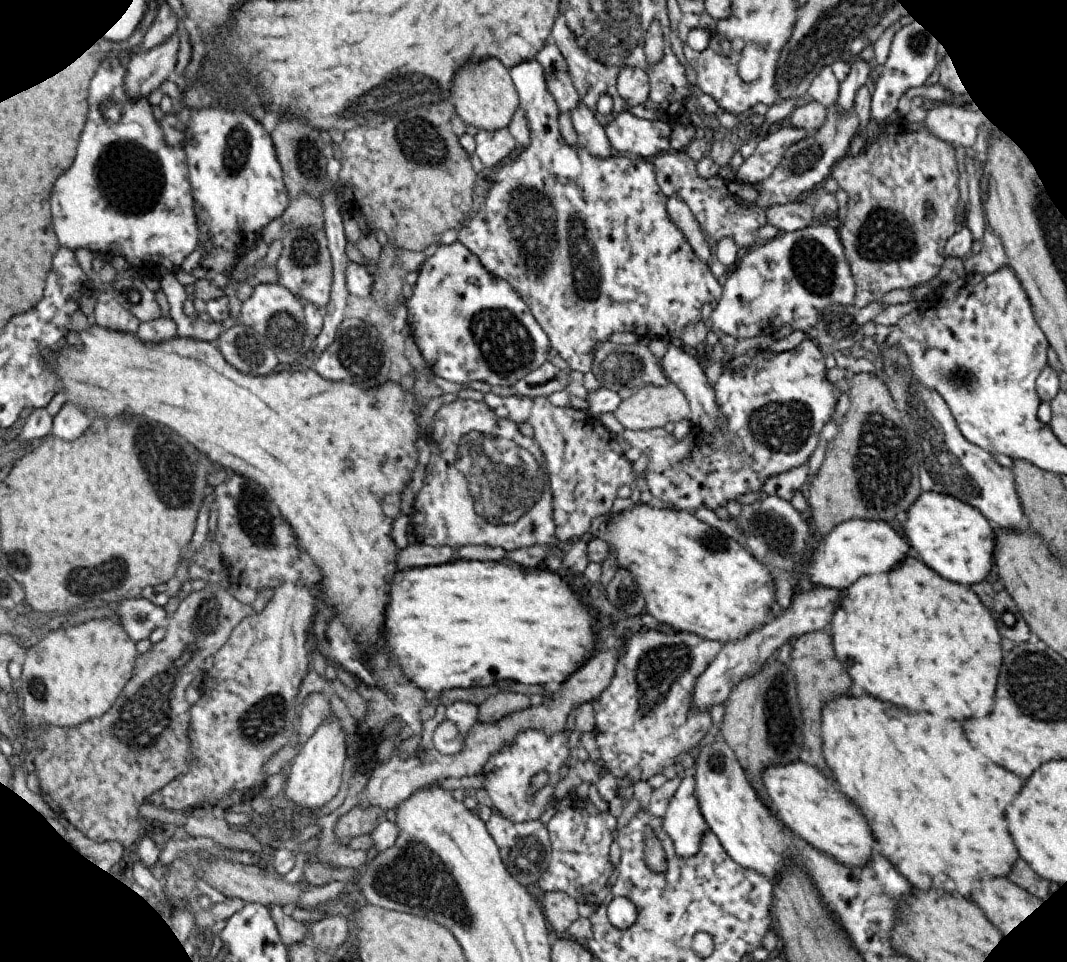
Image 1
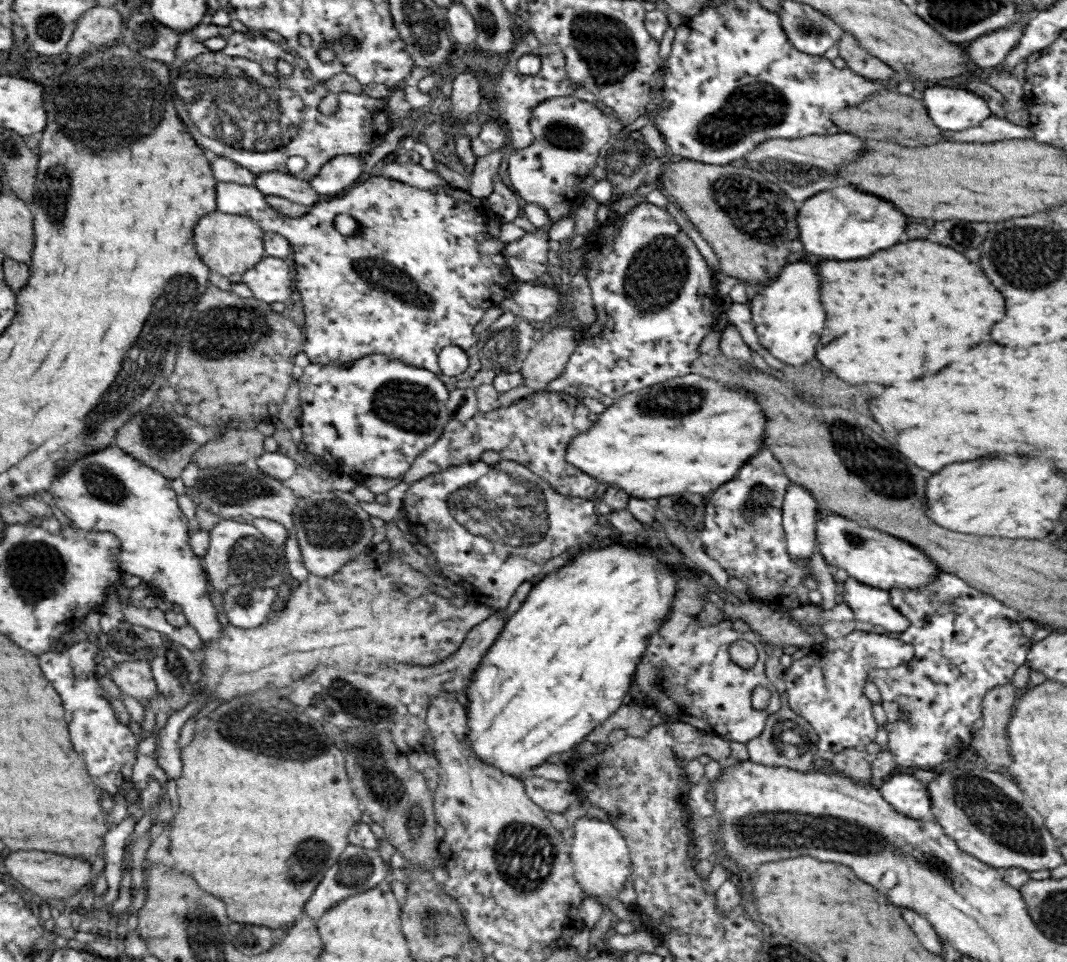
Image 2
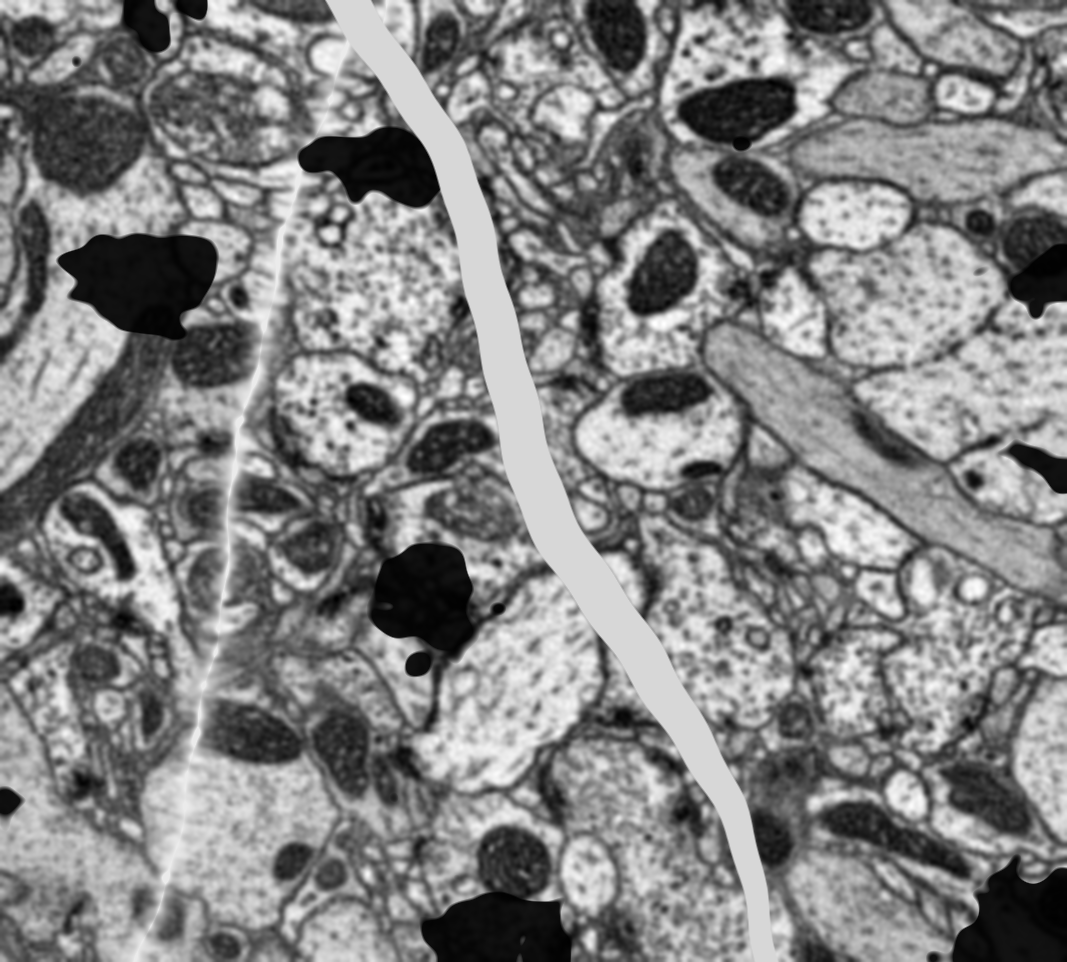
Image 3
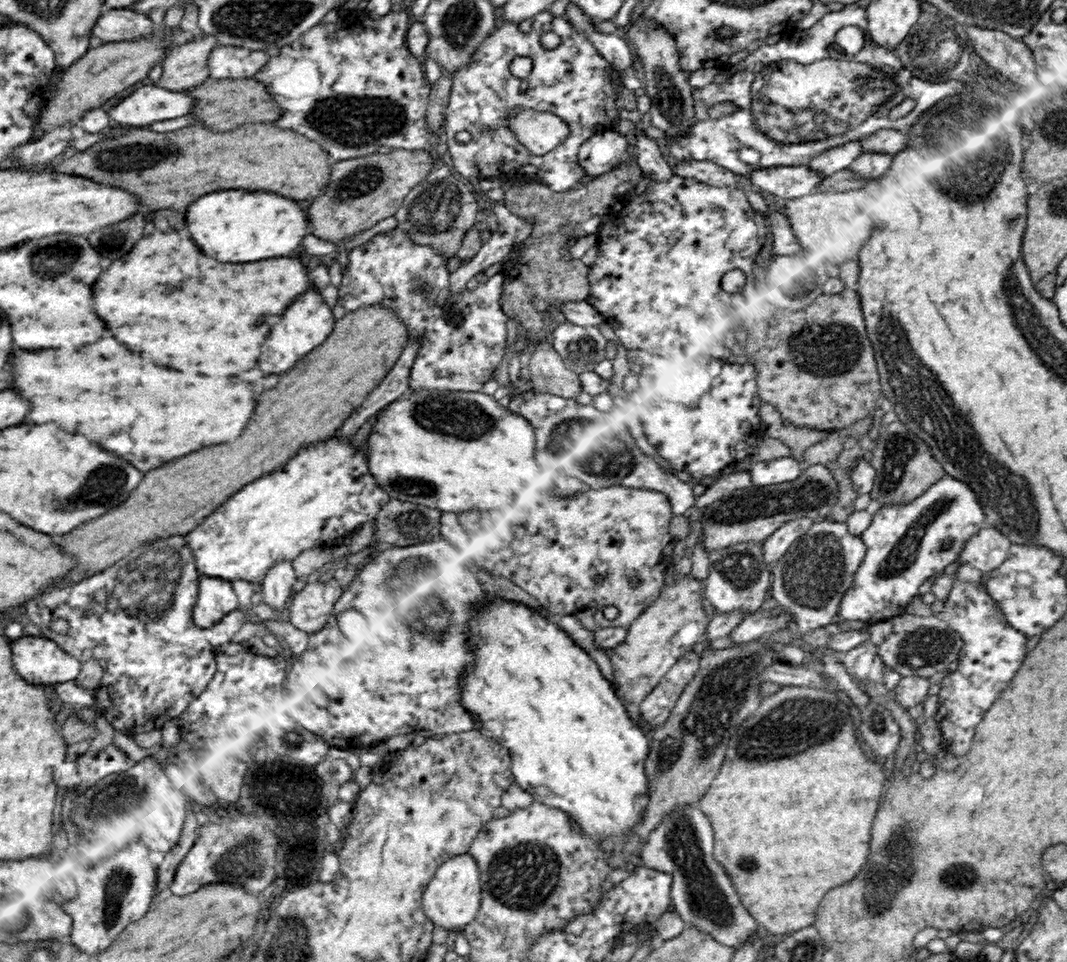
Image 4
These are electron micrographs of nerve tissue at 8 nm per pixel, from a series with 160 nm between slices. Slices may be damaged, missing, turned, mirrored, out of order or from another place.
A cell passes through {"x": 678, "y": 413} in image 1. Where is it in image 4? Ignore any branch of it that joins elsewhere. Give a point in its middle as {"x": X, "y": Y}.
{"x": 549, "y": 374}

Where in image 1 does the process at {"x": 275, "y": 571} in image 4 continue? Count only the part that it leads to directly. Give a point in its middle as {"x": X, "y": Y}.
{"x": 811, "y": 611}

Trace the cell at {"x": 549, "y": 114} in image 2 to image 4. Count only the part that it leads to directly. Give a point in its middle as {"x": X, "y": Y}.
{"x": 540, "y": 131}

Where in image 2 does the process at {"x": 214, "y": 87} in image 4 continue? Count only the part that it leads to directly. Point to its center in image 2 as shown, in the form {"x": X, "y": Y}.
{"x": 892, "y": 115}

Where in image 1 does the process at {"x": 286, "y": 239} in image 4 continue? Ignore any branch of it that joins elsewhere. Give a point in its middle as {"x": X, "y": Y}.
{"x": 955, "y": 541}

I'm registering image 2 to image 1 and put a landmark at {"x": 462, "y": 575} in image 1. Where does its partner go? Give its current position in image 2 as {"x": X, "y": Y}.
{"x": 552, "y": 598}

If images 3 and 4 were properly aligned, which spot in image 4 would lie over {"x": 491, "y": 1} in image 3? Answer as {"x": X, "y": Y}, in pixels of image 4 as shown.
{"x": 596, "y": 10}

